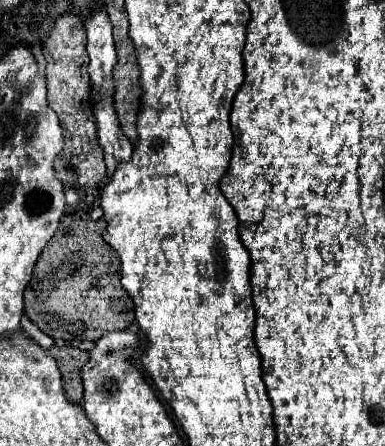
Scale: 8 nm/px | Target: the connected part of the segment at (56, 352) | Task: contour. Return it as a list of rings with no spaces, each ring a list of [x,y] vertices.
[[[71,345],[65,347],[53,347],[49,349],[53,359],[57,361],[61,375],[63,375],[63,387],[67,391],[67,397],[73,403],[81,403],[83,399],[83,383],[81,383],[81,367],[89,359],[87,351],[75,349]]]

